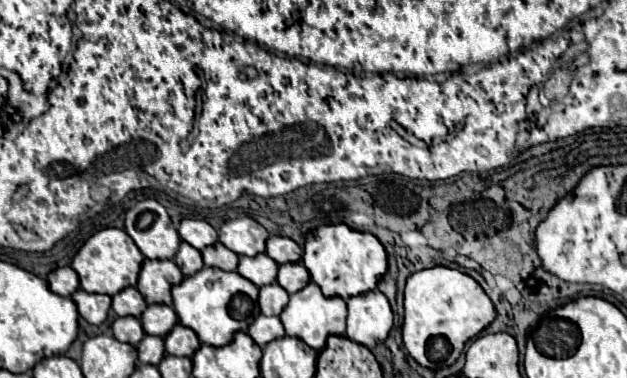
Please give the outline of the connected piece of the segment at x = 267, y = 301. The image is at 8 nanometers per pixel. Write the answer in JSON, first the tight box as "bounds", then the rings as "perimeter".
{"bounds":[258,283,288,315],"perimeter":[[[278,283],[264,285],[264,287],[260,287],[258,305],[264,315],[280,315],[284,311],[284,307],[288,305],[288,293]]]}

